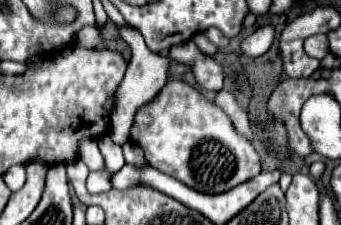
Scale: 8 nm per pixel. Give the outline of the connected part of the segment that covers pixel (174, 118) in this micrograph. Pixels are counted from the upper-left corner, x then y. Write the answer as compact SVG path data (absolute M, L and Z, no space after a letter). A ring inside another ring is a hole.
M166 81L154 99L144 103L130 129L146 161L166 175L202 193L222 193L260 173L260 157L252 143L240 135L232 119L186 81Z

